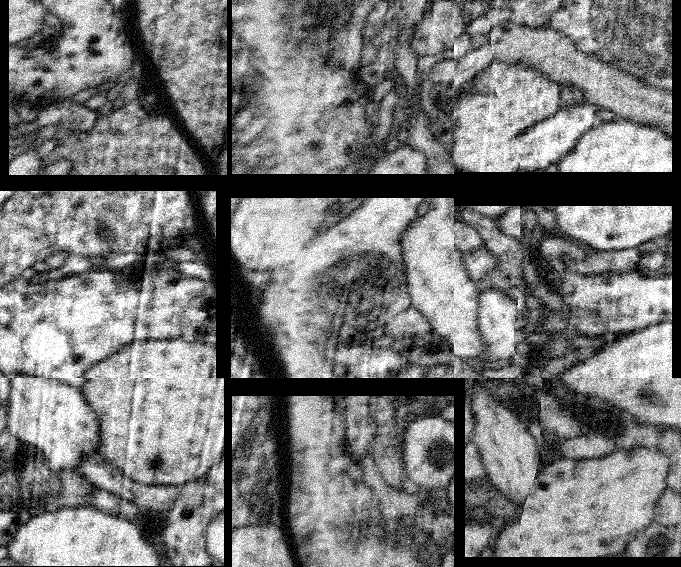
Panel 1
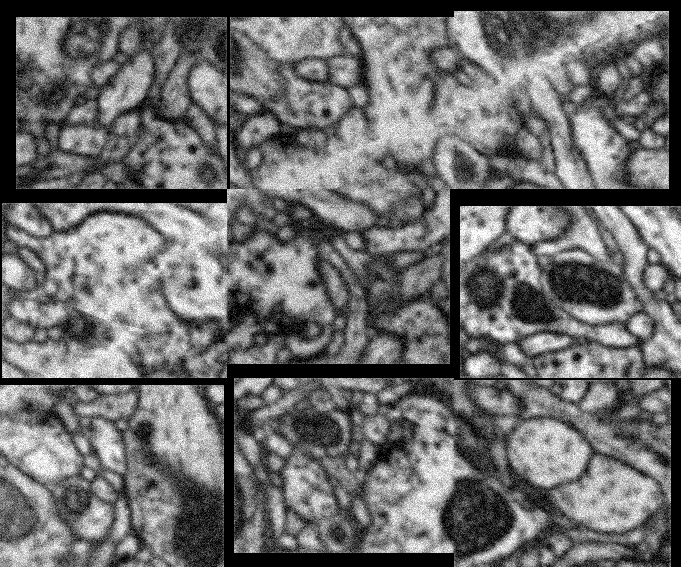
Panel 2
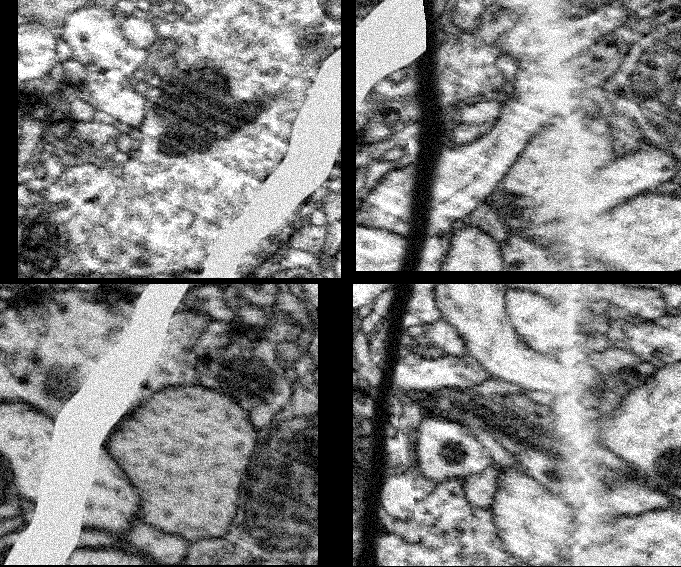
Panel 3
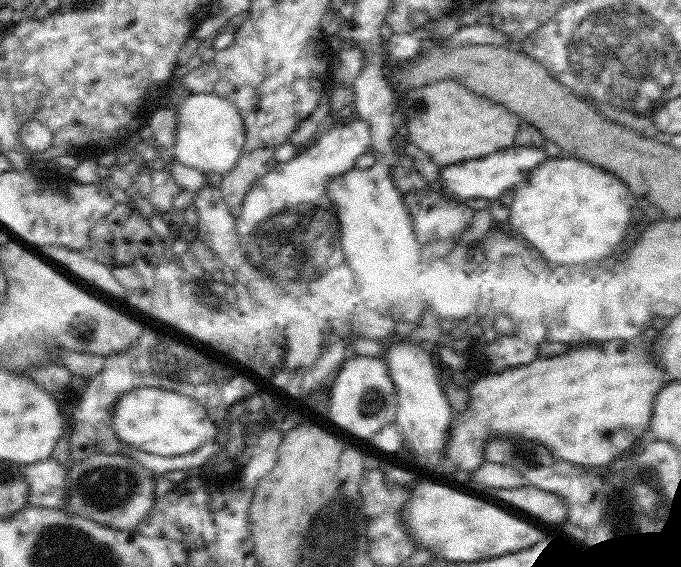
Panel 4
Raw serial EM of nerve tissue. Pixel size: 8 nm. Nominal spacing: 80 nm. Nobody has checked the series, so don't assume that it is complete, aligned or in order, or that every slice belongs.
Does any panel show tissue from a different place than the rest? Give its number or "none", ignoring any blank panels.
2

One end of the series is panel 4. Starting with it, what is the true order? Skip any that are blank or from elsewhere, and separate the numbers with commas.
4, 1, 3

